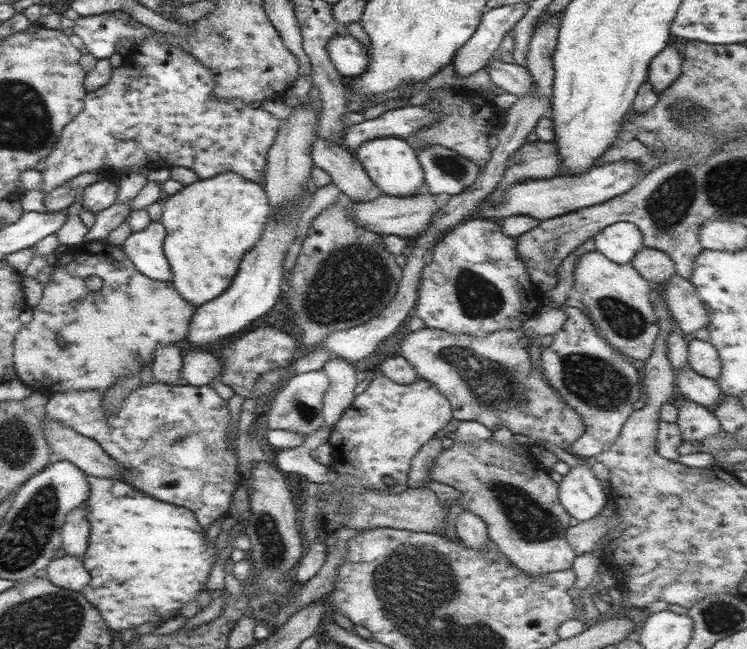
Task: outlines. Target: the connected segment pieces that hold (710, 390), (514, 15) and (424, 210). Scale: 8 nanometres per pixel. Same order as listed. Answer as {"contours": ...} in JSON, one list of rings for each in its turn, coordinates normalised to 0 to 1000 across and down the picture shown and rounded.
{"contours":[[[[921,558],[904,575],[905,599],[910,607],[953,633],[965,622],[967,602],[960,584],[934,576]]],[[[685,6],[669,14],[653,14],[632,59],[610,79],[605,100],[613,122],[627,120],[651,103],[669,76],[669,65],[704,22],[711,6]]],[[[572,294],[544,304],[525,302],[519,297],[501,300],[497,308],[475,311],[467,322],[474,342],[485,351],[495,351],[506,361],[529,361],[537,365],[557,364],[576,347],[581,328],[588,324],[581,302]]]]}

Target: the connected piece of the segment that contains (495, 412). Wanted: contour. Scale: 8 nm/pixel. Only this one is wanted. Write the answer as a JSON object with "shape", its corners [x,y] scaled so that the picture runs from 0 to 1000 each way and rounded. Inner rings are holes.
{"shape":[[[564,505],[550,512],[538,524],[535,542],[554,565],[561,582],[573,586],[596,610],[605,630],[606,644],[618,647],[639,647],[656,664],[669,658],[680,658],[687,670],[705,670],[715,683],[734,680],[760,695],[764,686],[783,666],[776,641],[739,598],[739,592],[728,582],[726,564],[714,565],[707,542],[707,518],[701,505],[691,508],[664,508],[653,518],[629,518],[627,515],[602,515],[585,505]]]}

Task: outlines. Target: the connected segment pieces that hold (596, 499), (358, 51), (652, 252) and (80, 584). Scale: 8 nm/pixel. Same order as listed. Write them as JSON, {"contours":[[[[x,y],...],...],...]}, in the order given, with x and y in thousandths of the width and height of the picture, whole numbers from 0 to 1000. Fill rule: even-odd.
{"contours":[[[[791,712],[766,720],[748,746],[748,770],[767,804],[798,797],[814,769],[794,730]]],[[[454,49],[439,65],[442,94],[463,122],[477,122],[491,111],[495,100],[491,74],[466,49]]],[[[876,382],[857,384],[845,405],[873,441],[892,436],[906,422],[905,410],[897,394]]],[[[92,855],[70,861],[59,877],[58,886],[70,900],[102,912],[110,912],[122,894],[120,883],[112,875],[108,860]]]]}

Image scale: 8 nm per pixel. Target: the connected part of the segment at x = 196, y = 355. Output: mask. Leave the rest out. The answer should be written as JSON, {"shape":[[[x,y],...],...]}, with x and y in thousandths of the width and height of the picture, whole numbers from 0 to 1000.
{"shape":[[[245,530],[244,582],[252,593],[278,593],[284,586],[295,582],[297,555],[280,541],[266,539]]]}

